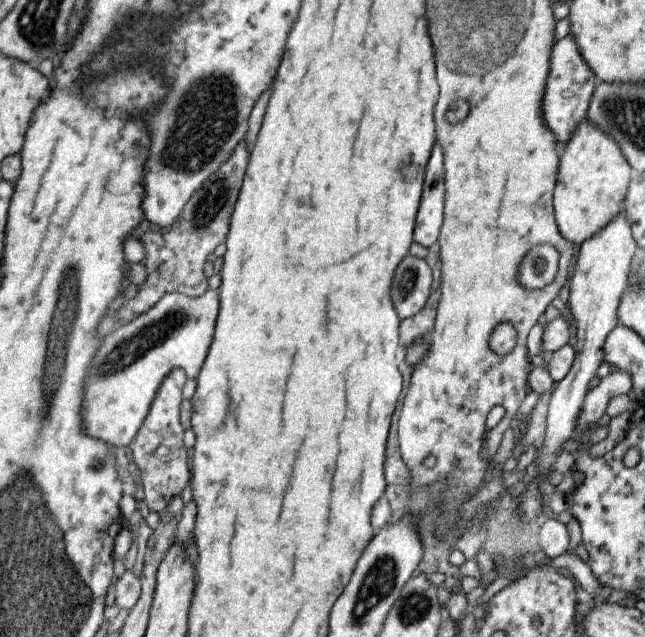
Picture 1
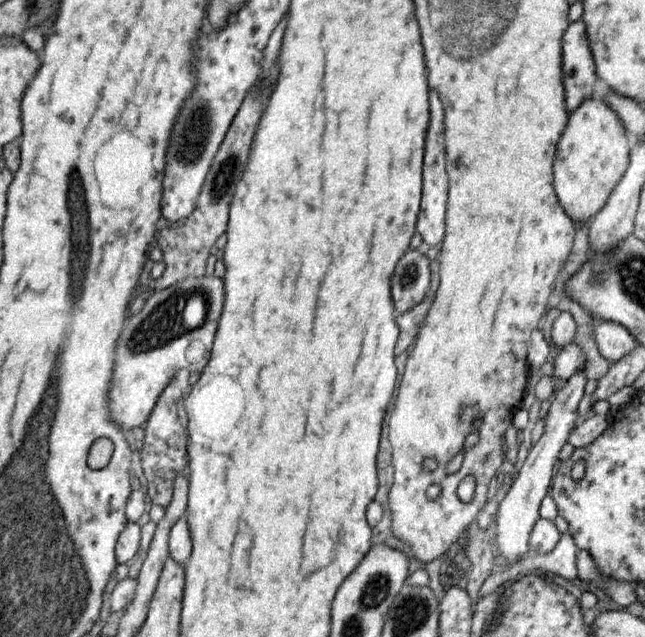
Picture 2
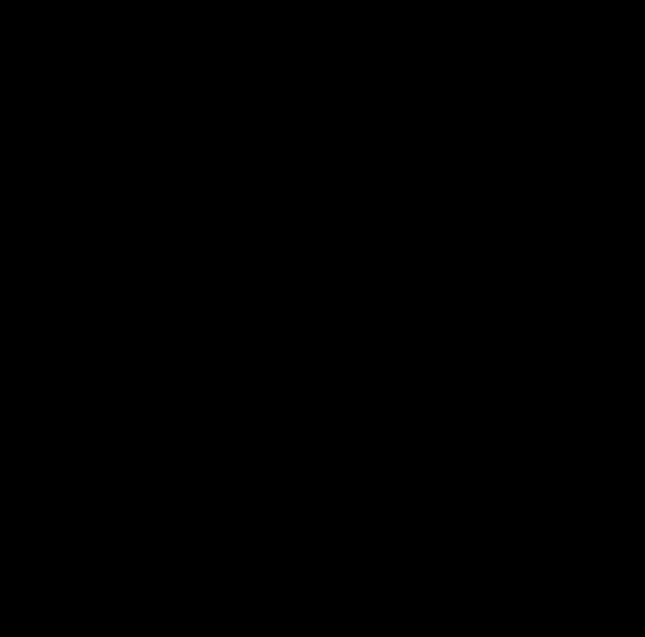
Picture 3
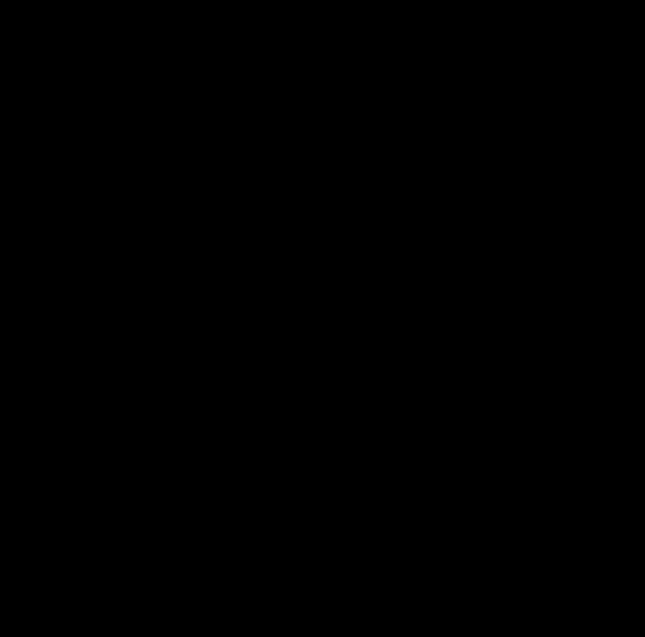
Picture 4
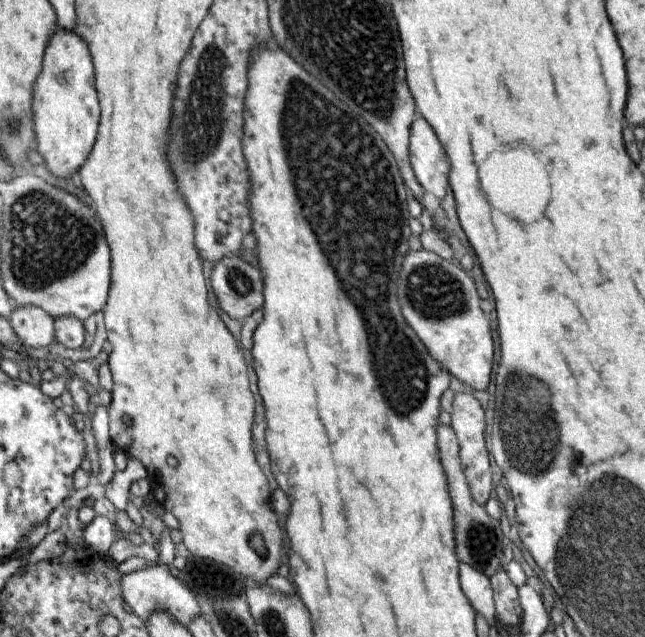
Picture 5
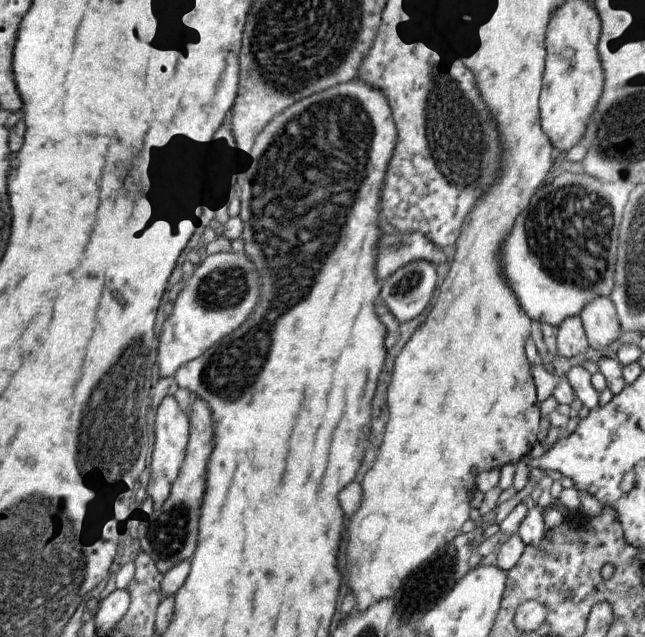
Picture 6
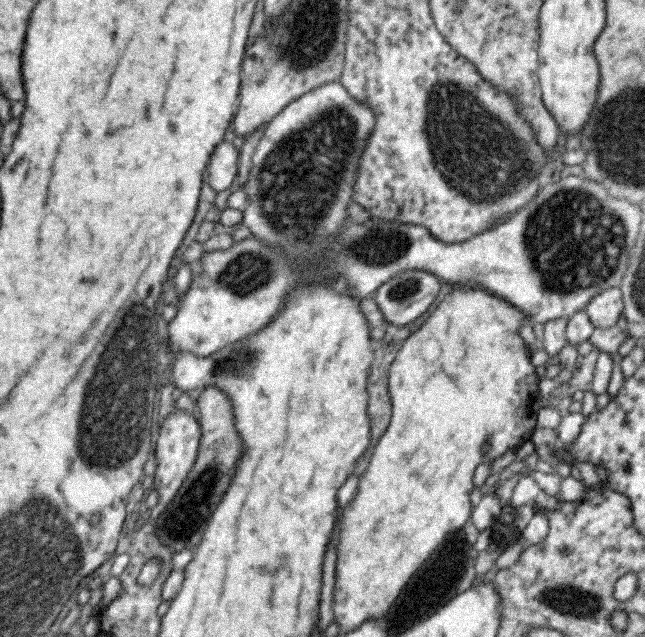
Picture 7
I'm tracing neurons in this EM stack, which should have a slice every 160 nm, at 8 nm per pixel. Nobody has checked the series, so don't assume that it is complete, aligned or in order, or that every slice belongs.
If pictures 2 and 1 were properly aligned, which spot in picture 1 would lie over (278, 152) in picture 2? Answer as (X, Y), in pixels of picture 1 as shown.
(285, 151)

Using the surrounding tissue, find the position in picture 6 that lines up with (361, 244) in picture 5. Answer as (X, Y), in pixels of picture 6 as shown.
(286, 250)

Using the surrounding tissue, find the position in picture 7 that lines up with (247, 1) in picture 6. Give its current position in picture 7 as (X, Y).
(251, 12)

